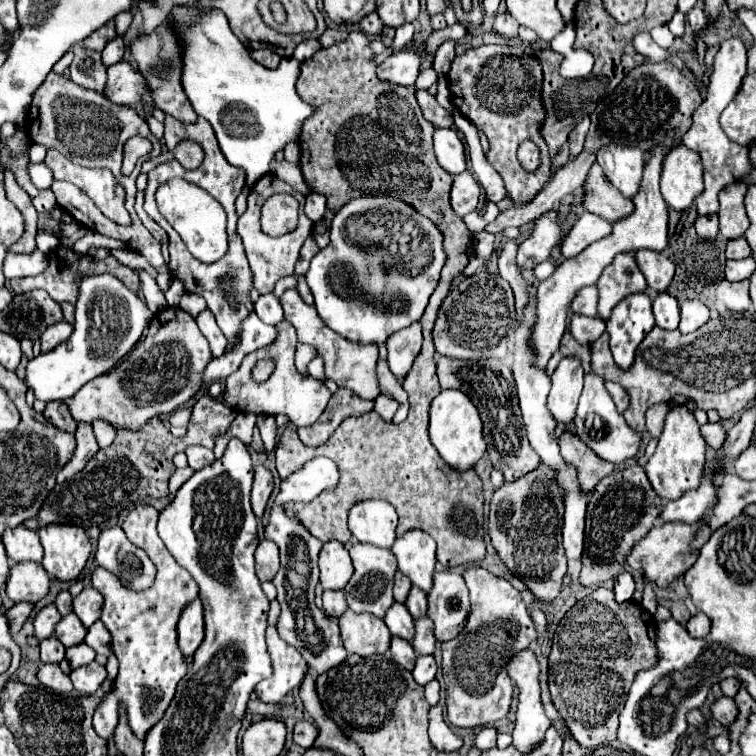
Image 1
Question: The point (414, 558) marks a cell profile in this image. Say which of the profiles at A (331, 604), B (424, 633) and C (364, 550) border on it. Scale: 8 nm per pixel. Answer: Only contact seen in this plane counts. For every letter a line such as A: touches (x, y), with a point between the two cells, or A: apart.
A: apart
B: apart
C: touches (395, 558)

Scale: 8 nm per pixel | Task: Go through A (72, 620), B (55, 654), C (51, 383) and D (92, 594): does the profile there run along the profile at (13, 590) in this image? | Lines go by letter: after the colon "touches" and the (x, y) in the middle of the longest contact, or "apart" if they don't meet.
A: apart
B: apart
C: apart
D: apart

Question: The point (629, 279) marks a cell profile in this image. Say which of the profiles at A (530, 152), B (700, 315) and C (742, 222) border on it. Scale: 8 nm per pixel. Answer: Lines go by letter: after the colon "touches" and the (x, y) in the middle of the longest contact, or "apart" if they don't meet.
A: apart
B: apart
C: apart

